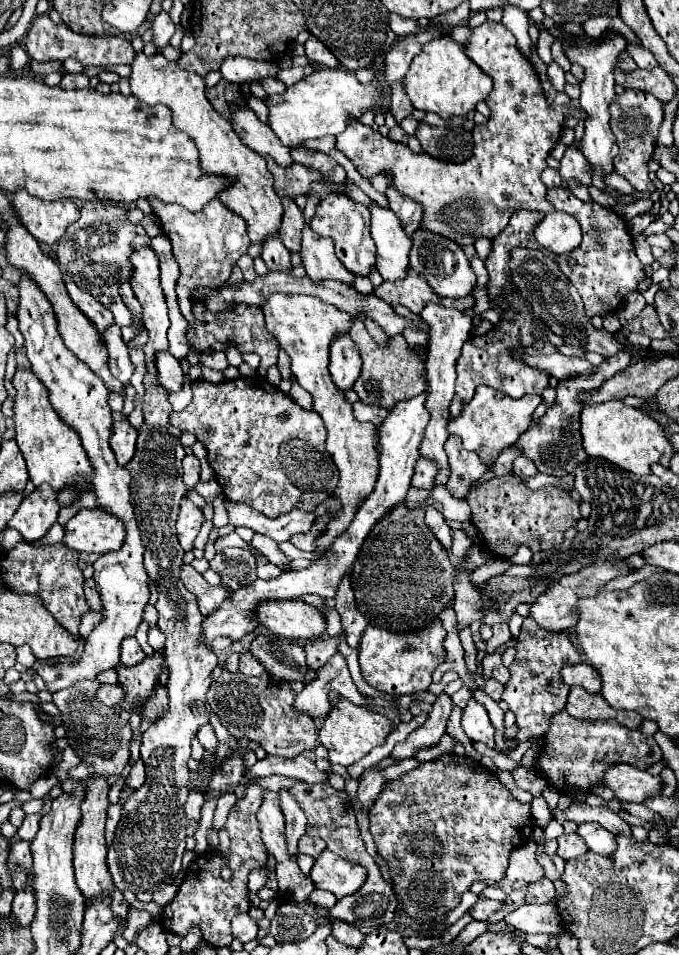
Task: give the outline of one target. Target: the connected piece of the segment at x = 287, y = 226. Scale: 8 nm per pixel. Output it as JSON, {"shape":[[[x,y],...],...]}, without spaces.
{"shape":[[[282,197],[284,215],[280,223],[280,237],[290,253],[298,253],[300,239],[302,239],[302,227],[304,227],[304,215],[290,197]]]}

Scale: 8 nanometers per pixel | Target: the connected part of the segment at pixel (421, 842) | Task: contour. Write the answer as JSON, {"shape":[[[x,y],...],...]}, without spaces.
{"shape":[[[444,755],[426,761],[400,779],[386,783],[382,789],[380,799],[370,809],[370,831],[380,855],[390,865],[398,901],[404,911],[420,923],[434,921],[452,911],[474,881],[500,881],[508,869],[510,853],[528,843],[534,831],[532,805],[518,801],[498,781],[496,773],[468,757]]]}

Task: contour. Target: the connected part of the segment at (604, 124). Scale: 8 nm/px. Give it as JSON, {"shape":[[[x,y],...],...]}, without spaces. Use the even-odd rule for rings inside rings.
{"shape":[[[606,31],[602,35],[602,41],[598,45],[588,45],[588,47],[564,47],[566,57],[578,65],[584,67],[584,79],[580,83],[580,105],[582,109],[588,113],[586,117],[586,129],[584,129],[584,139],[582,139],[582,153],[584,157],[594,165],[594,177],[592,177],[592,185],[598,189],[604,189],[604,181],[602,175],[610,173],[612,167],[612,159],[618,155],[618,145],[614,139],[614,133],[608,125],[610,121],[610,113],[608,113],[608,105],[614,99],[614,71],[618,69],[618,55],[626,49],[626,39],[622,37],[622,33],[618,31]]]}

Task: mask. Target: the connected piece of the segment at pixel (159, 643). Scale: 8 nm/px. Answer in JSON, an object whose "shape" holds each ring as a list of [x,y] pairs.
{"shape":[[[150,627],[150,631],[148,631],[148,643],[150,643],[150,647],[152,649],[160,649],[160,647],[164,647],[164,631],[160,629],[160,627]]]}

